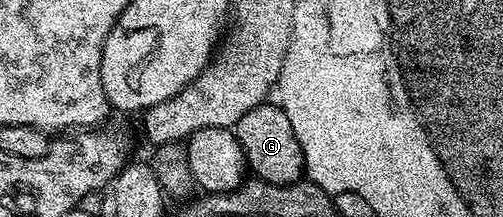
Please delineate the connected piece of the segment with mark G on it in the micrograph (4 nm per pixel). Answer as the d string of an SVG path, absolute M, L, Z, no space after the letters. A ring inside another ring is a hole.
M267 102L248 110L233 126L234 137L244 150L246 167L257 179L273 184L294 184L304 176L304 154L296 142L296 130L281 106Z

